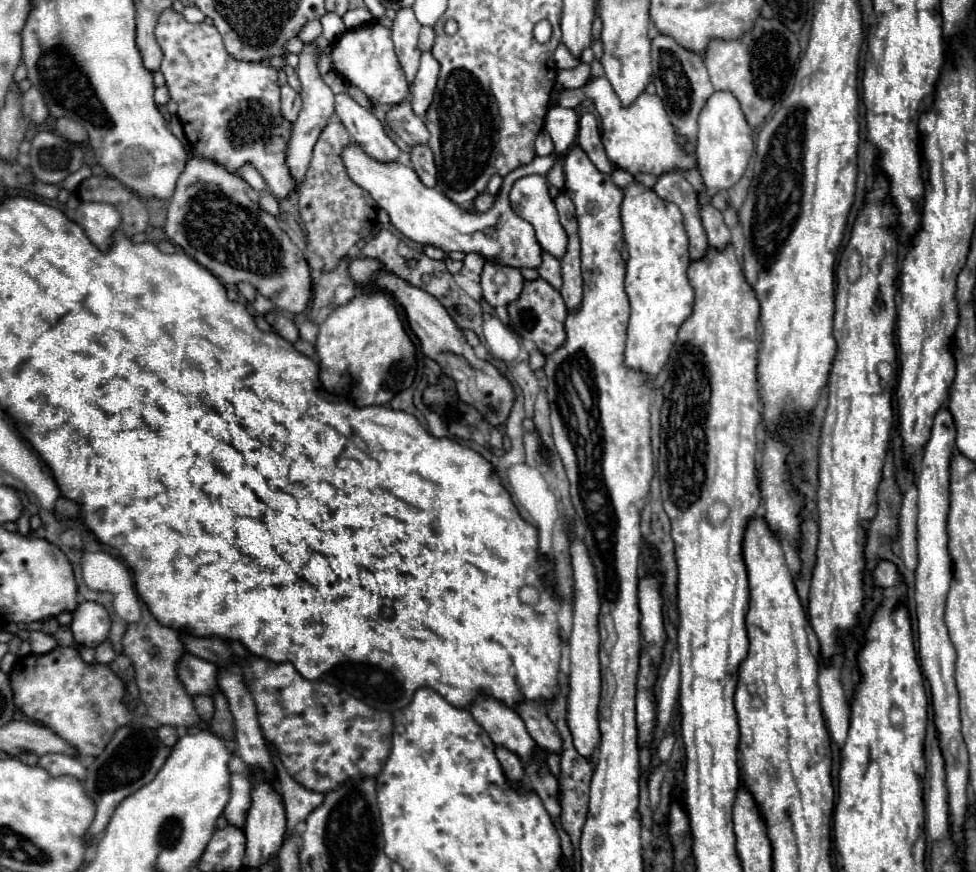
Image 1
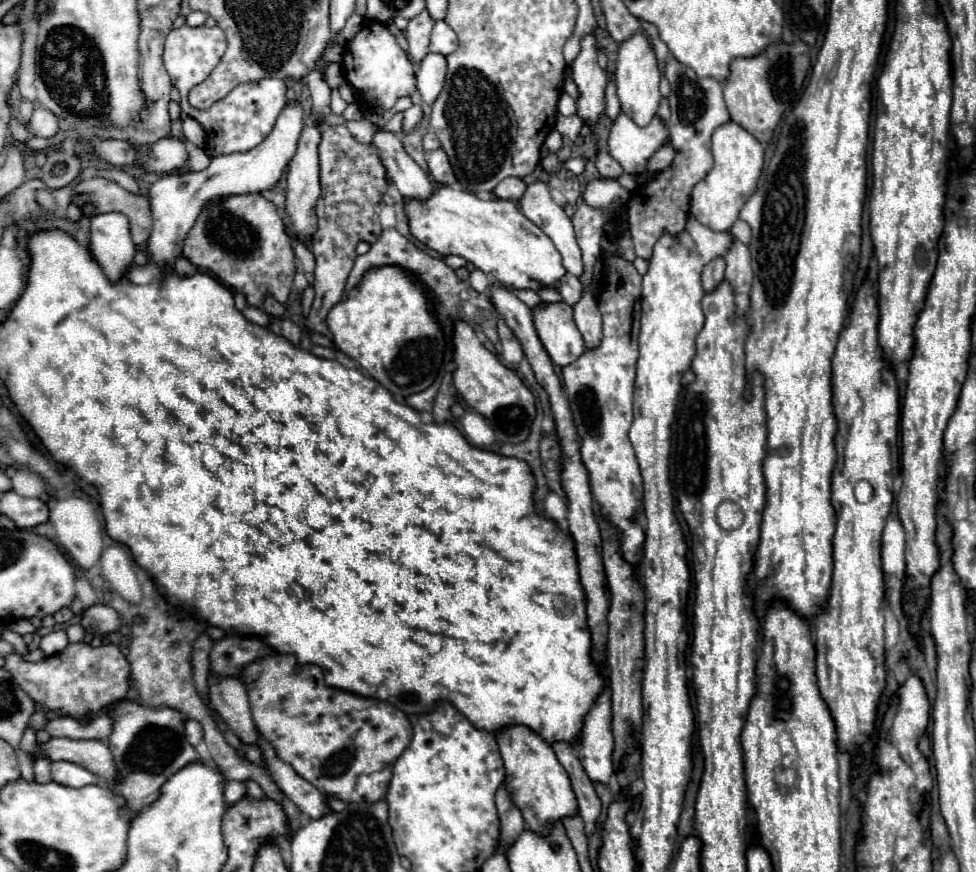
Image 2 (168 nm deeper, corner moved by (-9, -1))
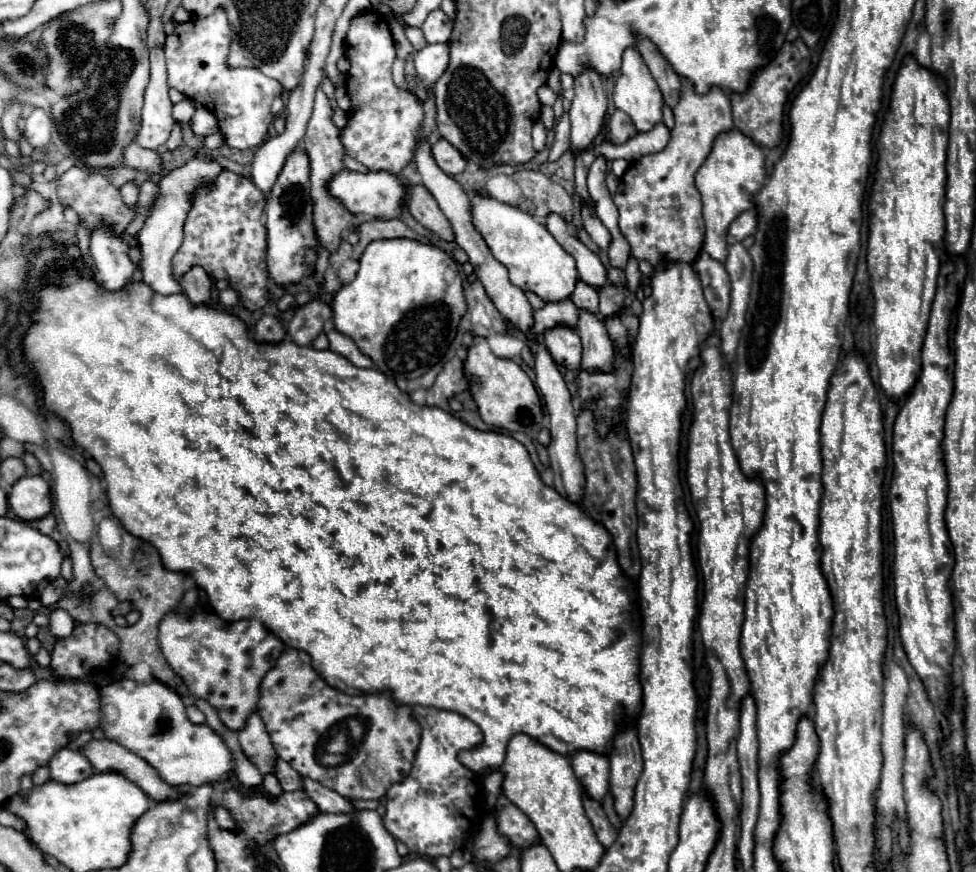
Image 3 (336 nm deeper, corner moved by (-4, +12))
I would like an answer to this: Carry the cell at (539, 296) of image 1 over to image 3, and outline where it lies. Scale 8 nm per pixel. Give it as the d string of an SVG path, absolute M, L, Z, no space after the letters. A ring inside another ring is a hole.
M555 325L545 329L543 339L555 363L567 365L573 371L581 367L581 339L575 329L567 325Z

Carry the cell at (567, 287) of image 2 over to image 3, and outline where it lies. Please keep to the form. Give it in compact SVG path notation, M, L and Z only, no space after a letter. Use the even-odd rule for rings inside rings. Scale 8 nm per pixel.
M577 281L575 291L571 293L571 301L581 309L589 309L591 313L597 313L597 303L599 303L597 291L585 281Z

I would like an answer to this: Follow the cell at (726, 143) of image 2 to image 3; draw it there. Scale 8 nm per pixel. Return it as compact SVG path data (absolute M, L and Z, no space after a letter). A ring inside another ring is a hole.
M739 129L719 133L709 157L703 161L695 175L695 187L701 193L703 219L705 219L705 251L717 259L725 261L725 233L729 223L743 211L751 209L751 195L761 189L765 179L765 157L761 147L743 135Z

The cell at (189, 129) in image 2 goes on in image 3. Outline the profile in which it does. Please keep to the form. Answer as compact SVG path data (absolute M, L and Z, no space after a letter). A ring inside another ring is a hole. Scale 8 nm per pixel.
M195 107L195 113L191 117L191 129L197 137L207 137L211 133L217 133L217 119L213 117L213 113L209 113L203 107Z

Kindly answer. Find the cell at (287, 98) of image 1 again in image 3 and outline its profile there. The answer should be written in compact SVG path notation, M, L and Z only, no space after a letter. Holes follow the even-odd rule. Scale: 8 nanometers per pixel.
M199 155L189 159L185 165L161 175L159 181L159 193L151 205L151 211L145 219L143 229L139 231L139 249L141 249L141 271L143 271L143 281L151 285L153 291L161 295L171 295L171 293L181 293L181 285L173 277L173 255L177 253L181 241L183 241L183 225L187 219L187 213L193 207L193 197L199 187L213 187L215 179L223 173L225 169L211 157Z

